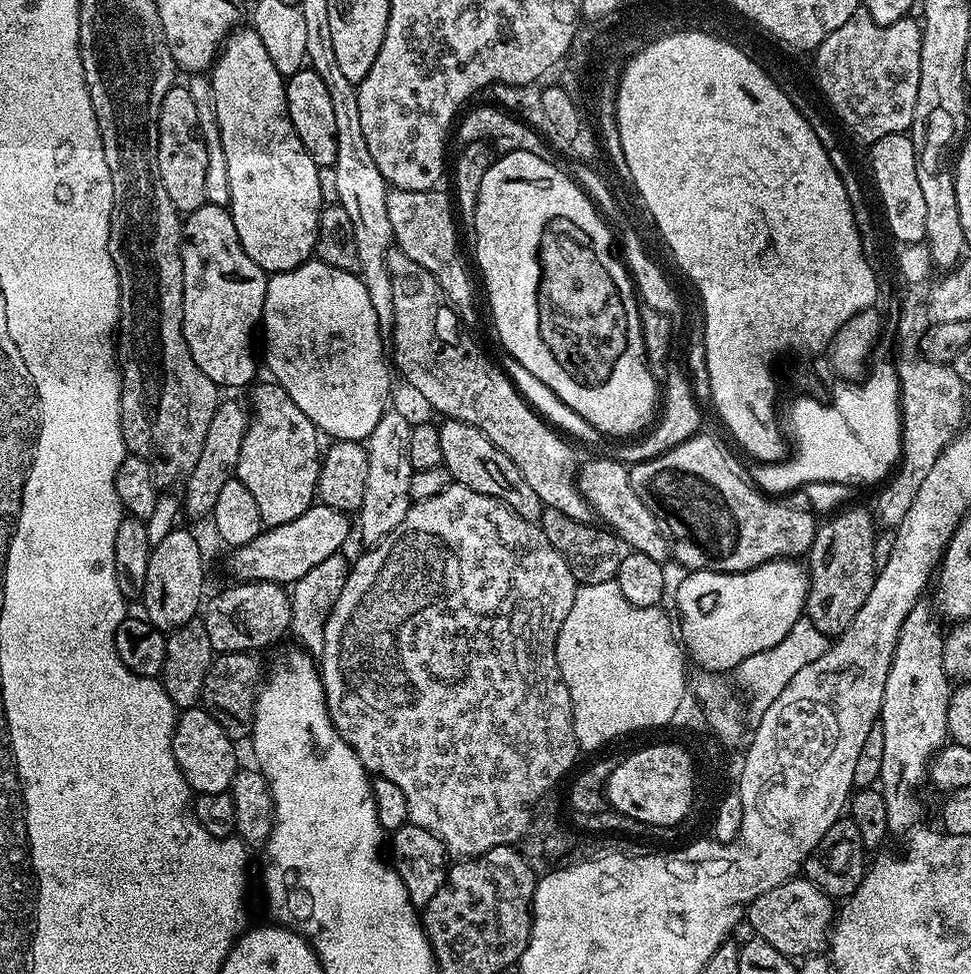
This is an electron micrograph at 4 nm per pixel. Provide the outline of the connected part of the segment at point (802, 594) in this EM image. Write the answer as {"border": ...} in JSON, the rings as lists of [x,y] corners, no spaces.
{"border":[[[781,558],[779,560],[771,560],[765,564],[759,564],[756,568],[751,568],[749,572],[693,572],[689,571],[684,574],[680,580],[680,585],[676,588],[676,608],[680,611],[680,620],[678,624],[678,636],[682,641],[683,647],[686,649],[687,655],[696,664],[704,667],[703,671],[708,674],[728,674],[728,671],[739,669],[740,663],[746,658],[750,658],[750,654],[762,654],[762,650],[770,650],[770,646],[778,646],[778,642],[782,642],[782,638],[786,638],[786,634],[790,634],[790,630],[794,626],[794,622],[798,622],[805,615],[806,605],[808,602],[808,573],[803,563],[797,562],[792,558]]]}

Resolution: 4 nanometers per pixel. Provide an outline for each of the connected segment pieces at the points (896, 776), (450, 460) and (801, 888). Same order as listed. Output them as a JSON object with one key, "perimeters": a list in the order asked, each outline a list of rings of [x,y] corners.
{"perimeters":[[[[916,604],[906,622],[902,622],[890,674],[886,674],[886,690],[882,690],[878,727],[882,730],[885,750],[882,750],[878,788],[884,793],[886,822],[892,834],[911,833],[921,823],[924,808],[920,805],[920,787],[928,780],[932,757],[949,739],[948,707],[954,688],[942,662],[945,633],[940,632],[942,620],[937,609],[927,608],[926,604]]],[[[445,419],[443,423],[439,425],[440,445],[443,466],[448,469],[451,479],[470,490],[478,490],[478,494],[496,497],[522,518],[539,521],[545,507],[538,494],[534,494],[526,483],[526,478],[522,478],[522,470],[518,470],[518,466],[514,466],[514,462],[510,462],[510,458],[506,458],[506,454],[502,454],[486,434],[482,434],[482,430],[461,420]]],[[[793,878],[782,882],[782,886],[774,886],[774,890],[766,890],[766,894],[754,898],[746,908],[746,924],[753,928],[751,931],[755,935],[760,936],[766,942],[770,942],[770,946],[774,946],[774,950],[778,950],[783,956],[807,958],[819,953],[820,947],[823,944],[825,947],[829,943],[834,923],[832,904],[834,904],[833,897],[828,896],[818,886],[814,886],[814,882],[810,882],[806,878]]]]}

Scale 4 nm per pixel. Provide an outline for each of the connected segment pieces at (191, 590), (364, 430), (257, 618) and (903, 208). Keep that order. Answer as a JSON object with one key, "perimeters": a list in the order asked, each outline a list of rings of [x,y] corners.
{"perimeters":[[[[177,526],[162,538],[162,542],[152,545],[142,597],[143,615],[155,628],[175,630],[197,619],[205,599],[203,596],[204,556],[200,553],[200,544],[183,526]]],[[[315,258],[294,270],[271,273],[266,286],[262,336],[263,332],[264,360],[272,375],[269,377],[290,394],[294,406],[298,406],[325,437],[332,436],[328,438],[333,441],[367,441],[389,407],[388,391],[392,388],[392,380],[384,361],[386,344],[380,341],[378,314],[374,314],[374,306],[370,306],[370,294],[366,294],[366,286],[359,275],[338,270]]],[[[249,580],[233,583],[233,588],[220,592],[202,608],[206,634],[210,634],[213,653],[251,652],[264,648],[289,631],[292,622],[292,597],[279,584]]],[[[899,132],[886,134],[886,138],[871,141],[872,168],[870,176],[874,181],[878,204],[884,208],[895,228],[897,236],[905,240],[923,240],[926,237],[926,202],[922,189],[918,187],[918,170],[916,169],[916,151],[911,135]]]]}

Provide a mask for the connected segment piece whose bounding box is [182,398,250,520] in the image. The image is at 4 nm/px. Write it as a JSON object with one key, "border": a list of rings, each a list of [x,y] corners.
{"border":[[[221,399],[214,410],[214,418],[210,418],[210,426],[206,426],[206,442],[202,442],[202,454],[198,454],[198,462],[194,470],[186,477],[188,489],[182,495],[182,512],[192,520],[211,517],[214,502],[218,502],[218,490],[233,479],[238,462],[238,454],[242,450],[242,438],[248,429],[250,412],[236,400]]]}

